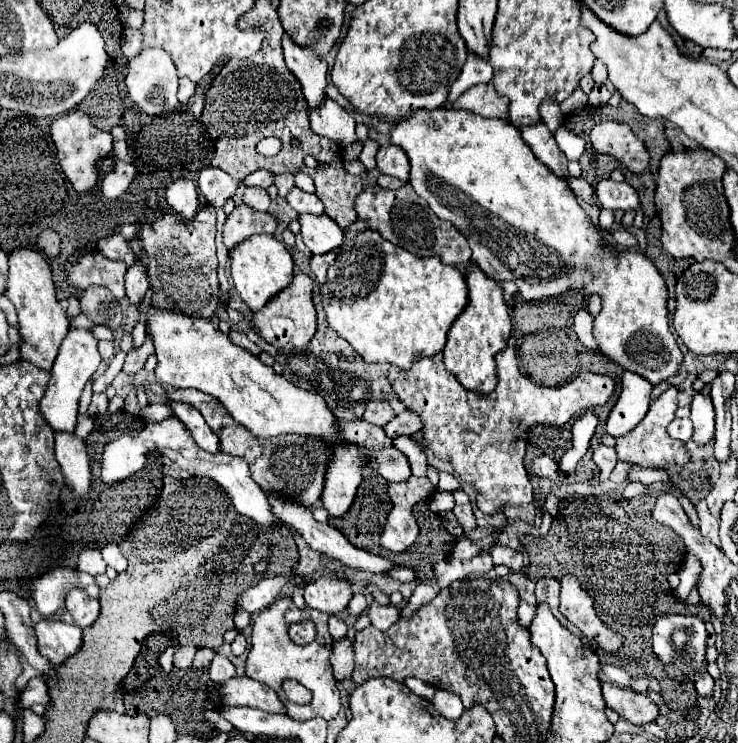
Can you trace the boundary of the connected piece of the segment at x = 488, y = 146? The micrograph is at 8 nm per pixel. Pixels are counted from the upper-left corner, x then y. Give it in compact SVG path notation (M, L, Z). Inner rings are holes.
M434 109L434 111L420 111L420 113L414 113L412 117L408 117L406 121L398 123L394 129L392 129L392 143L396 143L398 147L402 147L410 159L410 185L416 189L416 193L430 205L430 209L444 221L450 221L458 231L462 231L464 235L474 235L474 241L468 241L470 243L470 249L472 249L472 263L476 263L480 269L484 269L484 273L488 277L492 277L494 281L502 283L502 281L514 281L518 285L518 293L524 297L524 301L540 301L540 299L546 299L546 297L554 297L554 295L560 295L562 291L576 291L584 297L590 297L590 295L600 295L602 299L602 309L598 316L594 318L593 335L600 345L600 349L612 359L616 361L620 367L628 369L628 371L634 371L634 373L640 373L644 379L648 379L652 385L660 383L660 381L666 381L674 375L678 375L680 371L680 365L684 361L684 355L676 343L676 337L674 333L670 331L668 327L668 289L666 289L666 283L662 279L662 275L656 271L654 263L640 251L618 251L618 255L606 245L606 241L602 239L600 235L600 229L590 221L590 217L586 215L586 211L578 205L572 189L568 187L568 183L554 175L544 163L540 163L540 159L530 151L530 147L524 143L524 139L520 137L520 131L508 123L506 119L486 119L486 117L476 117L474 113L462 113L462 111L456 111L456 109ZM560 281L570 281L570 285L562 285Z

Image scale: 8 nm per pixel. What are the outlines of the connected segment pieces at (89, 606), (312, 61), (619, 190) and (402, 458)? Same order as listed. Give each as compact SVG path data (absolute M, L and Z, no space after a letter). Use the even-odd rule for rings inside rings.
M72 589L66 595L66 609L70 611L70 615L74 617L78 627L88 627L98 619L100 613L100 603L98 599L88 597L82 589Z
M286 33L282 37L284 61L286 67L302 83L302 93L308 101L308 107L318 107L324 101L328 85L328 65L324 57L318 57L312 49L296 45Z
M602 179L596 187L596 193L598 193L602 207L606 207L606 209L614 209L614 211L640 209L638 195L636 195L634 187L630 187L626 181L616 182L612 179Z
M358 447L360 453L364 457L370 457L368 461L368 469L376 471L378 475L382 475L386 481L406 481L412 471L410 471L410 463L408 457L398 451L396 447L384 447L384 449L366 449L366 447Z

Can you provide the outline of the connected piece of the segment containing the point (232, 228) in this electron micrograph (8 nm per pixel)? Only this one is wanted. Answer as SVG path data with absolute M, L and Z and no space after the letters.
M246 205L236 207L234 213L226 219L224 227L224 245L232 251L238 243L246 241L254 233L268 233L272 235L278 227L278 221L270 213L254 211Z

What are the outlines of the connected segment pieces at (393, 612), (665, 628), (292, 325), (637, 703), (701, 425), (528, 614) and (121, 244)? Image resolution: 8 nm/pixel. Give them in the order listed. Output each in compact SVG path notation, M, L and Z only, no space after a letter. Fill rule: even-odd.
M372 603L370 605L370 609L368 609L368 617L370 617L370 621L372 621L372 625L376 627L376 629L382 629L382 631L386 631L392 623L396 623L399 619L400 609L389 603L387 605L380 605L380 603Z
M662 615L656 617L656 623L652 627L652 645L654 645L654 653L658 655L658 659L664 665L666 675L672 681L694 681L696 673L704 673L706 671L706 627L704 621L696 615Z
M306 273L294 275L292 283L280 291L260 313L254 313L256 331L274 347L304 347L316 333L316 309L312 303L312 279Z
M602 683L602 695L608 707L618 711L618 715L622 715L634 725L654 723L660 717L660 707L648 695L632 693L628 689L620 689L610 683Z
M702 391L694 393L692 405L690 405L690 419L694 423L694 441L698 445L708 443L714 437L714 407L710 395L704 395Z
M520 599L520 605L518 605L518 621L520 621L520 625L530 625L532 623L536 607L538 605L526 605L526 601Z
M112 235L112 237L104 237L98 241L98 251L108 257L108 259L118 259L124 261L128 265L132 265L132 257L136 257L130 249L128 243L122 235Z

